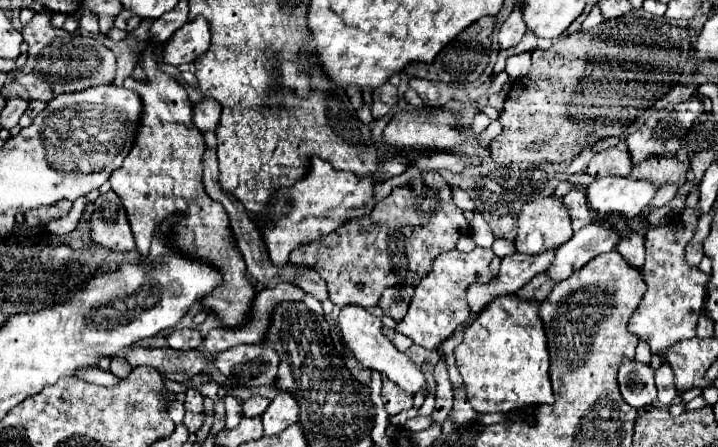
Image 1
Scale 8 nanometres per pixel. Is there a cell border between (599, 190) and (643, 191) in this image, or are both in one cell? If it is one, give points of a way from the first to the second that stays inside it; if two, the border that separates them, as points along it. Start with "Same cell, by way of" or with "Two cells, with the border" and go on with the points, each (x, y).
Same cell, by way of (606, 194)

